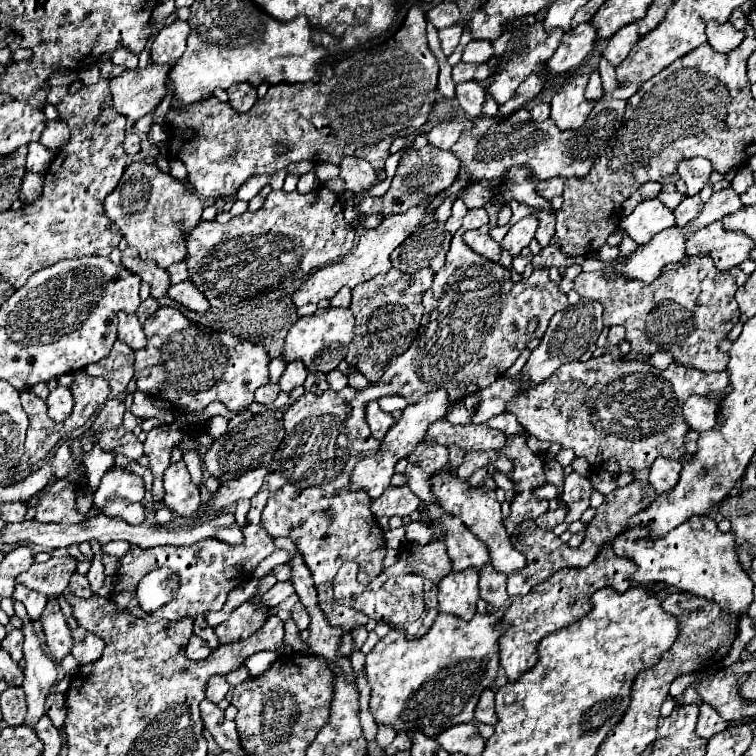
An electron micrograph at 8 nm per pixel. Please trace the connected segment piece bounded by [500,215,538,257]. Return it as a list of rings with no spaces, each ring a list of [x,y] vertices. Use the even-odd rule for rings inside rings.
[[[528,215],[524,219],[520,219],[516,225],[512,225],[506,233],[506,237],[502,239],[500,247],[506,249],[512,257],[516,257],[524,247],[528,247],[528,243],[534,239],[538,227],[538,219],[534,215]]]

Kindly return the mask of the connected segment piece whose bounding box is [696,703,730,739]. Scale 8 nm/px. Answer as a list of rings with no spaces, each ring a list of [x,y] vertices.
[[[702,703],[700,705],[700,717],[698,717],[698,725],[696,725],[696,733],[710,739],[722,731],[728,729],[730,723],[726,723],[710,705]]]

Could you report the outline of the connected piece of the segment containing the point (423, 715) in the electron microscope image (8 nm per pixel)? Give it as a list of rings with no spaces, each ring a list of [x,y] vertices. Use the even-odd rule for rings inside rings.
[[[440,613],[430,631],[418,639],[406,639],[404,631],[392,629],[366,655],[364,665],[376,725],[434,737],[450,725],[472,721],[482,689],[496,679],[500,665],[496,641],[502,629],[502,621],[490,613],[476,613],[470,623]]]

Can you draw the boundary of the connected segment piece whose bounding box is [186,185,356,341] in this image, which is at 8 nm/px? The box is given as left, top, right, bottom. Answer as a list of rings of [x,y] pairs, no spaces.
[[[320,185],[316,187],[314,191],[310,191],[308,195],[300,195],[298,191],[294,193],[286,193],[286,191],[270,191],[264,205],[258,209],[258,211],[246,211],[238,217],[232,217],[228,223],[218,223],[218,221],[200,221],[190,235],[186,235],[186,249],[188,249],[188,255],[186,255],[186,263],[190,265],[190,279],[192,283],[206,295],[206,299],[210,301],[212,307],[218,307],[218,309],[226,309],[226,315],[224,315],[224,325],[220,329],[228,329],[228,333],[236,335],[236,337],[242,337],[242,339],[250,339],[250,341],[258,341],[254,337],[258,337],[256,329],[258,325],[268,325],[268,329],[272,329],[272,325],[294,325],[298,321],[298,307],[292,303],[292,293],[298,291],[300,287],[300,281],[308,279],[314,271],[318,271],[320,267],[324,265],[330,265],[330,263],[338,263],[338,259],[342,259],[350,249],[354,246],[356,230],[352,225],[348,225],[342,217],[342,211],[344,211],[344,199],[342,199],[342,193],[336,193],[336,191],[330,191],[326,185]]]

